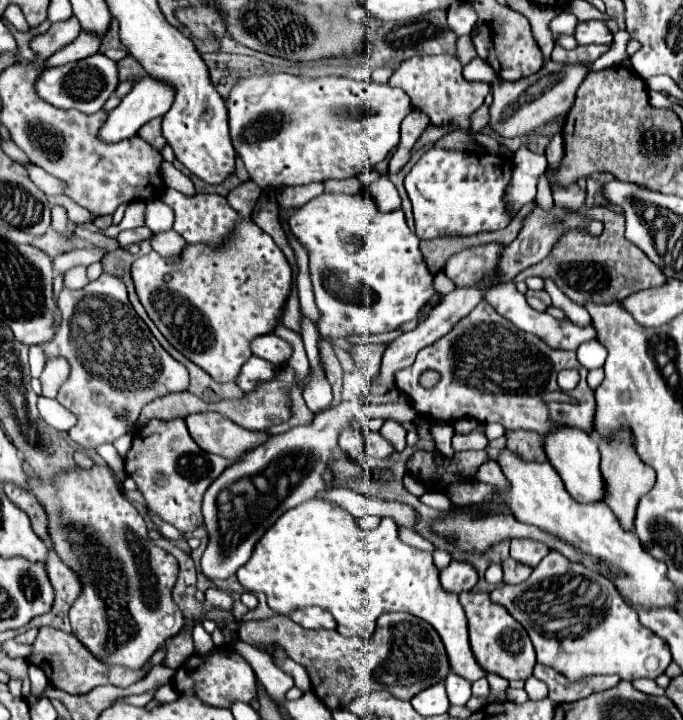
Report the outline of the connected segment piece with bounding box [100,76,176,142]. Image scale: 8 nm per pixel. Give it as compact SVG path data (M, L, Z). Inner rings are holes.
M144 76L142 80L138 80L134 84L132 92L122 98L120 106L110 112L104 128L100 128L100 140L104 140L104 142L120 142L124 138L134 136L146 122L150 122L152 118L164 116L164 112L170 110L172 102L174 102L174 94L176 94L176 90L168 82L156 80L152 76Z

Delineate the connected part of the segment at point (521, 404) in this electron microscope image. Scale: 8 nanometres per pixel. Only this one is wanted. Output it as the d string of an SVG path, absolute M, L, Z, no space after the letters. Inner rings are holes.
M482 300L446 336L442 336L434 344L422 348L416 354L416 362L412 366L398 370L394 374L394 382L396 382L396 388L408 396L410 406L422 418L428 418L434 422L452 422L452 420L460 420L460 418L474 418L480 422L500 422L508 430L524 428L524 430L536 430L538 434L544 434L558 424L576 426L586 432L592 432L592 412L596 410L596 402L594 402L594 392L586 384L586 374L588 374L588 370L576 360L576 352L560 352L560 350L548 348L538 336L532 336L528 332L514 328L514 324L510 320L504 320L486 300ZM562 368L578 368L578 372L580 372L580 384L572 392L568 392L568 396L574 398L576 404L570 404L570 402L550 402L548 404L548 402L544 402L546 392L558 390L556 374ZM426 370L434 370L440 374L440 380L432 388L424 388L420 384L420 374L424 374Z

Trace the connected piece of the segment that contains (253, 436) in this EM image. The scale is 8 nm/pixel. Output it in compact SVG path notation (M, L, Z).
M216 412L190 414L186 416L186 426L194 442L204 452L224 458L236 458L244 450L256 448L268 440L264 432L248 432Z

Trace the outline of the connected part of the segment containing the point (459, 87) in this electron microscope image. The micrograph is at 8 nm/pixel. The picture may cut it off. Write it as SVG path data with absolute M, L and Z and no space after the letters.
M414 56L398 66L390 86L402 88L406 94L432 94L432 124L452 124L456 130L470 130L470 114L484 104L490 86L484 82L468 82L460 72L456 56Z

